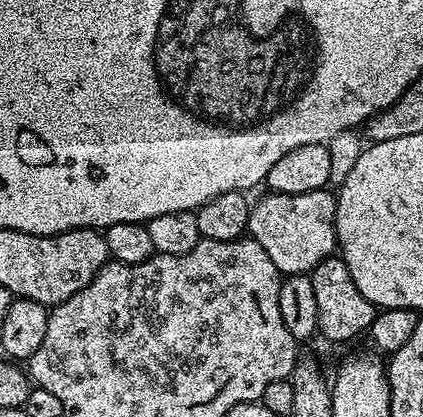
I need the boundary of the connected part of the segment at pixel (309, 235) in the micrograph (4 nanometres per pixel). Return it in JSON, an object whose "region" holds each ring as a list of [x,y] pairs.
{"region":[[[329,188],[302,194],[265,192],[258,202],[252,203],[247,234],[271,256],[271,264],[275,264],[282,275],[308,275],[337,250],[336,207],[337,195]]]}

